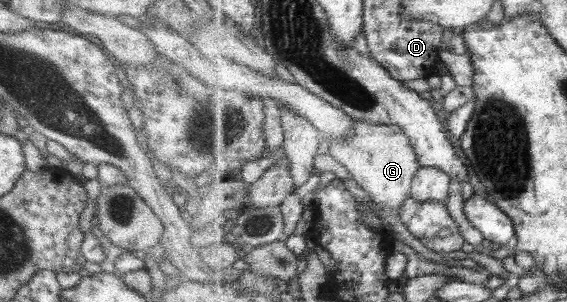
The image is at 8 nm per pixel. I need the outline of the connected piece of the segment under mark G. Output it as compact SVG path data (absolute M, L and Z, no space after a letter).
M354 122L354 136L348 140L330 141L329 154L340 162L352 174L352 179L362 190L366 191L368 198L373 200L378 207L397 209L404 201L411 197L411 190L418 170L421 168L418 156L410 144L410 138L402 132L400 126L388 124L370 124L370 122Z

